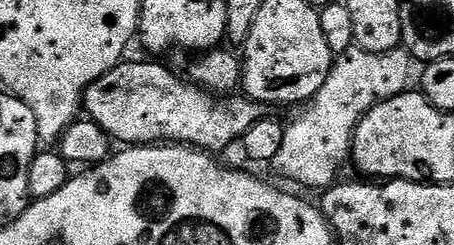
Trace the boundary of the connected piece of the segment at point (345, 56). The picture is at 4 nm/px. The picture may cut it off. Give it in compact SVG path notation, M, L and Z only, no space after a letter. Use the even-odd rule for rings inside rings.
M353 45L348 51L335 56L326 85L308 100L304 111L284 128L282 149L271 162L280 175L304 187L327 189L341 178L340 170L350 163L352 138L360 118L371 107L409 90L408 78L412 75L413 60L407 50L397 49L384 55L366 53Z

